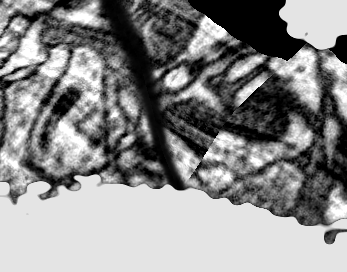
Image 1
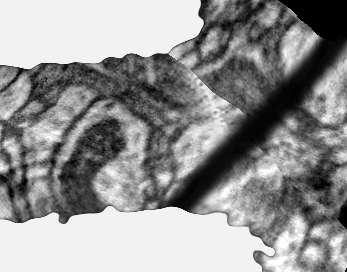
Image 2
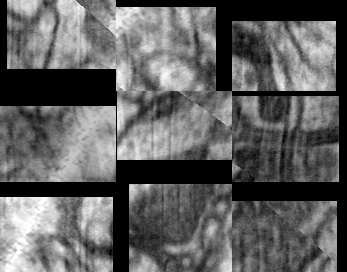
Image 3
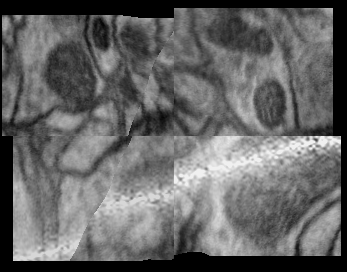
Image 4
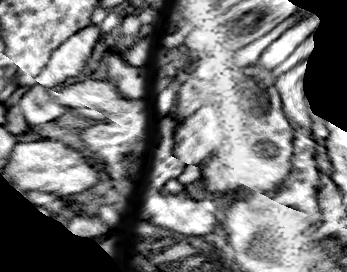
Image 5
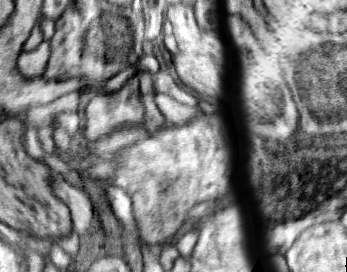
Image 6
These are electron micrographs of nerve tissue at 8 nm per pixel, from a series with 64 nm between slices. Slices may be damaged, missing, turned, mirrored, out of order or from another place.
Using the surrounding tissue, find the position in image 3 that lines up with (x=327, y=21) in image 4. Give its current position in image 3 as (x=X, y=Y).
(x=325, y=31)

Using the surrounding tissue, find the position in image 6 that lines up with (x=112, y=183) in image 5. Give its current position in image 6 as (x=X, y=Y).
(x=144, y=253)

